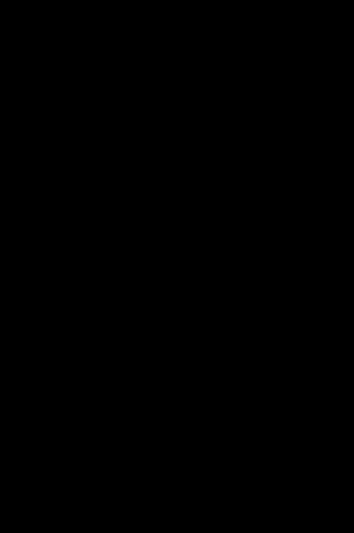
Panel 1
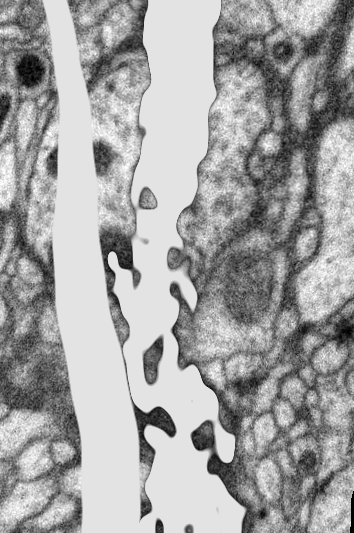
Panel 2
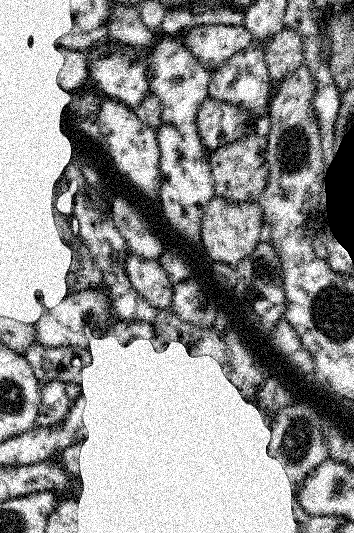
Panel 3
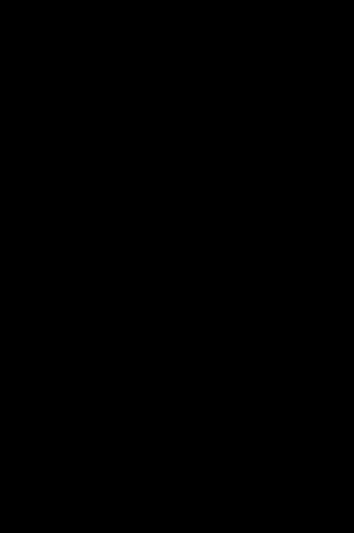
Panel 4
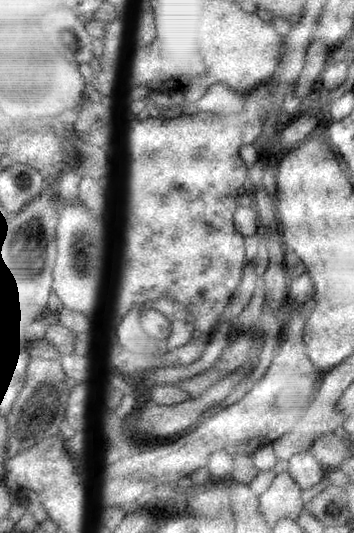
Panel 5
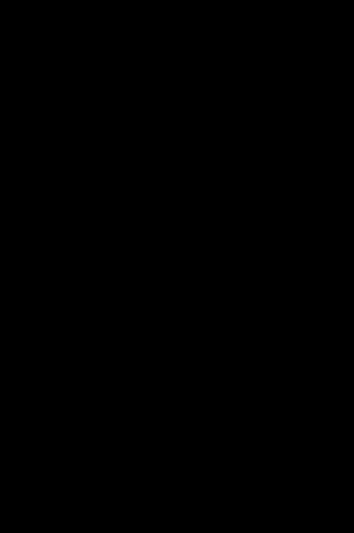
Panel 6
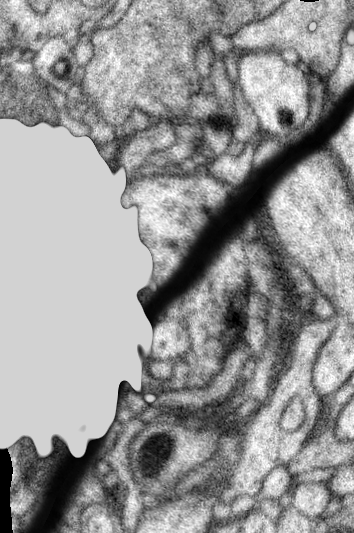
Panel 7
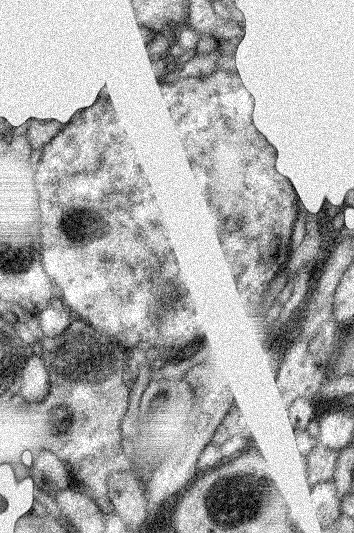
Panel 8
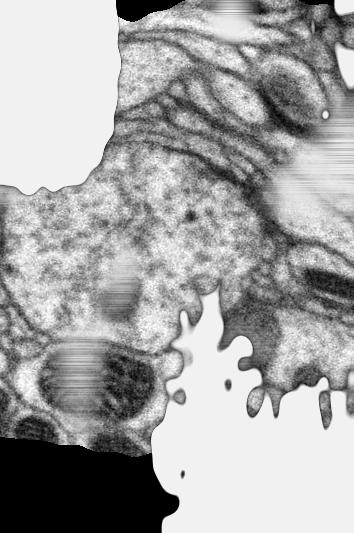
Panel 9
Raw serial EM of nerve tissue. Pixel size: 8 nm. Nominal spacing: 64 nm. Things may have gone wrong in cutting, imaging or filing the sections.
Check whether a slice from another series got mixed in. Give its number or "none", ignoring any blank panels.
3

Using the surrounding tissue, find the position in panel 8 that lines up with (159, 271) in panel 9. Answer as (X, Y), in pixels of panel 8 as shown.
(132, 259)

